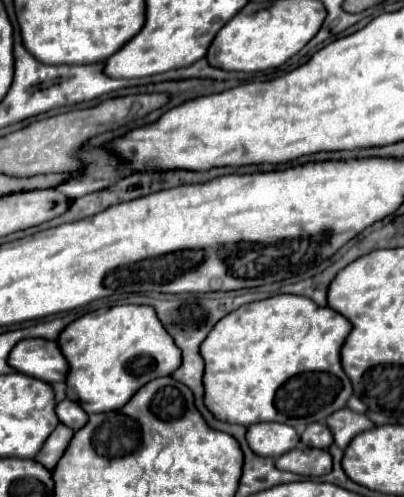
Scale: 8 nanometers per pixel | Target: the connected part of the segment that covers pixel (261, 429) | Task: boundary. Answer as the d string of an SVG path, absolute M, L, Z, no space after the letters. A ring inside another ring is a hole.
M253 423L247 427L247 443L253 453L277 459L299 445L299 435L291 425Z

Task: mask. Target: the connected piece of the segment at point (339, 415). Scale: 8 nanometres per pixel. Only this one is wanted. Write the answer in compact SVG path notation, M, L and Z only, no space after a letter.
M343 407L341 411L329 415L329 419L327 419L327 427L331 429L331 433L335 437L335 445L341 447L341 449L345 449L355 435L371 429L373 425L375 423L367 415L355 413L347 407Z

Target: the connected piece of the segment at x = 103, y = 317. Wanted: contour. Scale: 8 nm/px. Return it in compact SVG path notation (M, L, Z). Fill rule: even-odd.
M117 305L87 313L67 325L59 335L59 341L61 351L65 351L65 359L69 359L67 397L77 401L89 415L121 409L145 383L161 375L171 375L181 365L179 347L173 343L173 337L165 331L165 327L161 327L161 321L149 305Z

